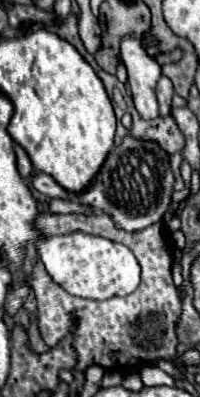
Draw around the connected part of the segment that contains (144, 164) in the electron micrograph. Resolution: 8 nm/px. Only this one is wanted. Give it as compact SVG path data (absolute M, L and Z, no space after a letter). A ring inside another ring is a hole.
M124 136L122 142L108 152L102 168L98 170L98 174L94 176L92 184L86 190L78 194L68 192L48 174L36 174L32 184L38 192L50 198L78 200L90 210L110 216L114 220L114 226L120 230L140 232L152 224L162 222L166 212L170 212L174 182L176 180L170 166L170 156L158 146L158 142ZM132 182L134 182L134 200L132 200Z

